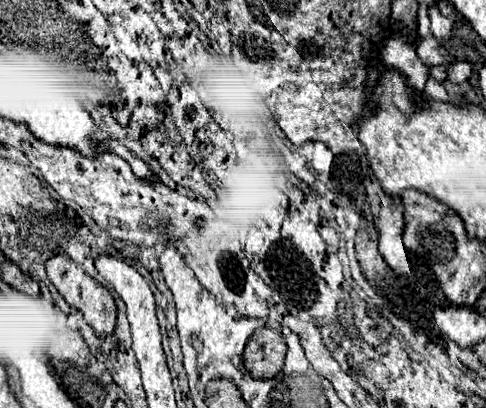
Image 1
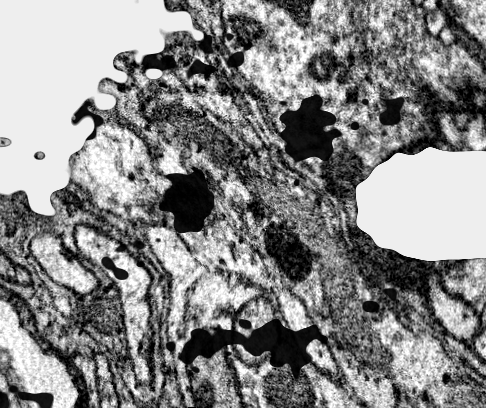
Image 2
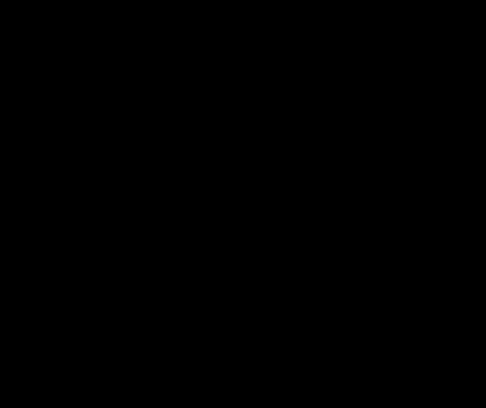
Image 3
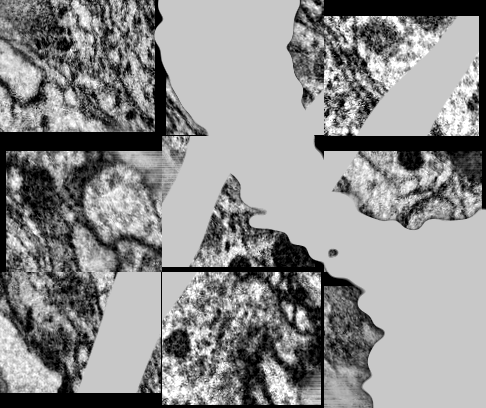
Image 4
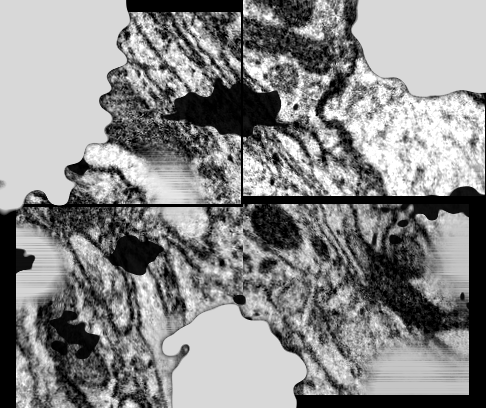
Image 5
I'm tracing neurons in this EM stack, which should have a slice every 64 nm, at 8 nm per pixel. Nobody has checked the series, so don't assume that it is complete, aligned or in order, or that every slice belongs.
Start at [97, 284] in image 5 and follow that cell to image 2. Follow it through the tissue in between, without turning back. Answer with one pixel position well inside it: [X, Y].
[62, 267]

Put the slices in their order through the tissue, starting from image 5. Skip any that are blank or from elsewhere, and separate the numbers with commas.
5, 1, 4, 2

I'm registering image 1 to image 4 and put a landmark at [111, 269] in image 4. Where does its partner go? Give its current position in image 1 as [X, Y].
[400, 219]

